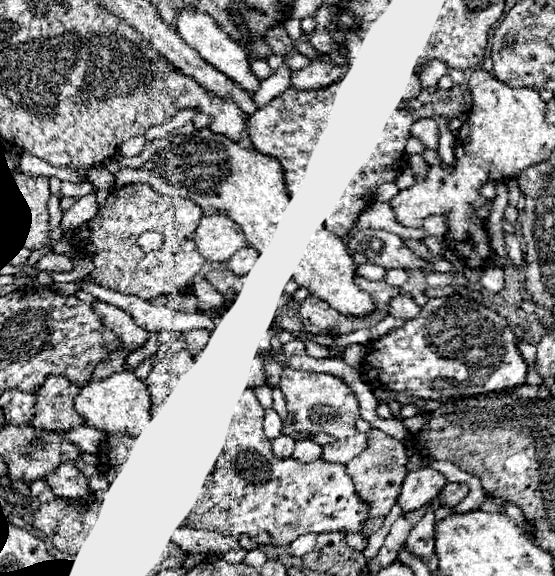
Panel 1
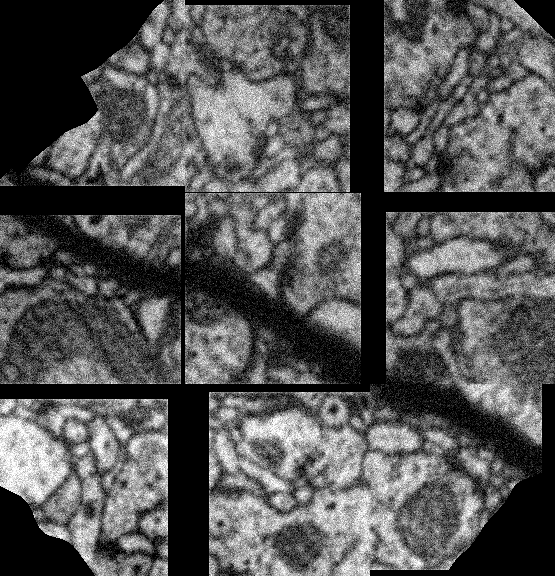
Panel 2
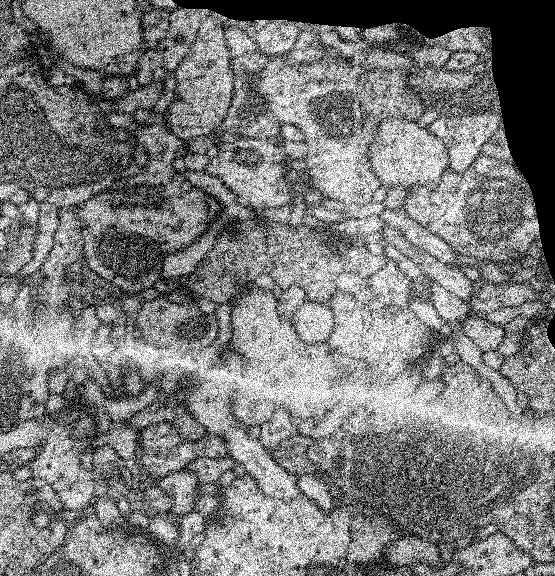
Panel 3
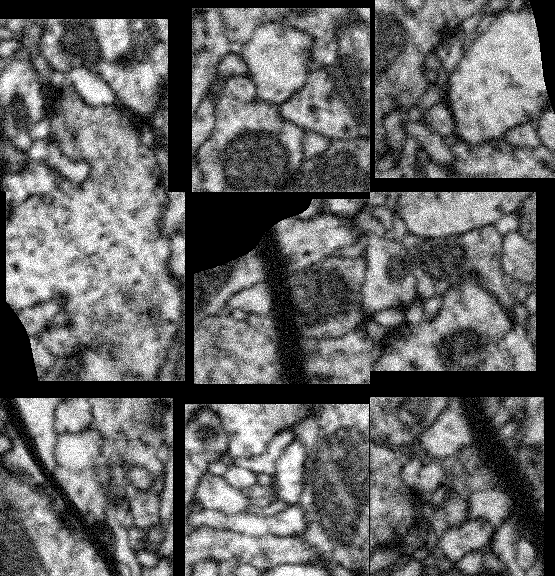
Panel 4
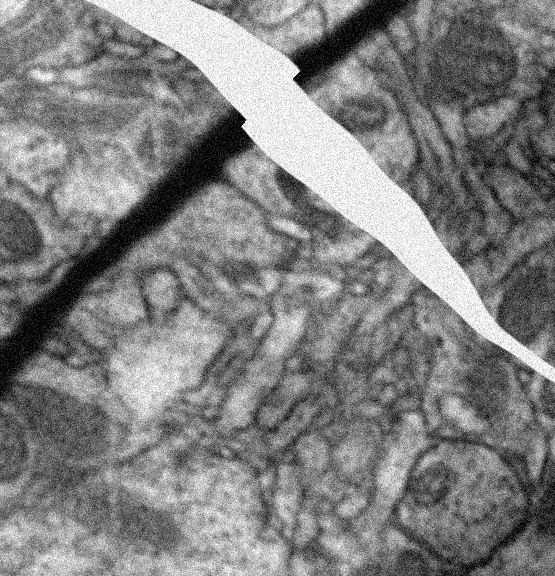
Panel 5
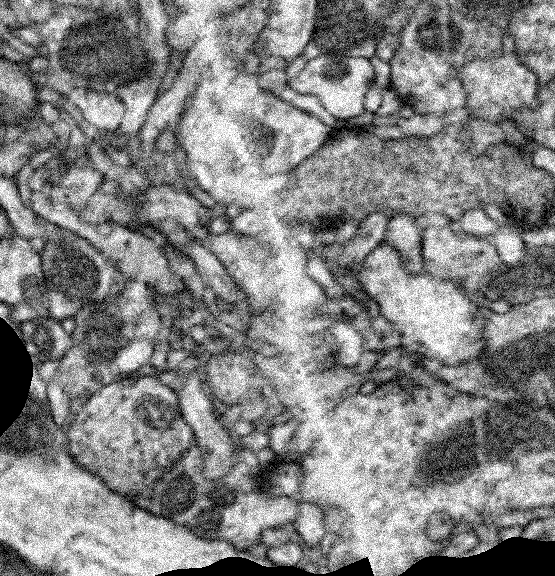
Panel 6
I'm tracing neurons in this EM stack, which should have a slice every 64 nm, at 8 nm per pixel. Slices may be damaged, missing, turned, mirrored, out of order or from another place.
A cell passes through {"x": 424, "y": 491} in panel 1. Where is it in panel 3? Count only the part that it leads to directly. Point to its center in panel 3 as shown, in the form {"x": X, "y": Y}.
{"x": 144, "y": 98}

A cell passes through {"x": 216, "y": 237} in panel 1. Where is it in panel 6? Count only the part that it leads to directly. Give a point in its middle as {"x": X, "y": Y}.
{"x": 400, "y": 234}

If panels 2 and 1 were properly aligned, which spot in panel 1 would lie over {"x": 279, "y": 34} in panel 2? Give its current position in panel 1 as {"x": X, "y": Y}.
{"x": 515, "y": 39}

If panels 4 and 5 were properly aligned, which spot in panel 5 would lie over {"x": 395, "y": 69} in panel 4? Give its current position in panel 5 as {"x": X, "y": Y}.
{"x": 445, "y": 20}

